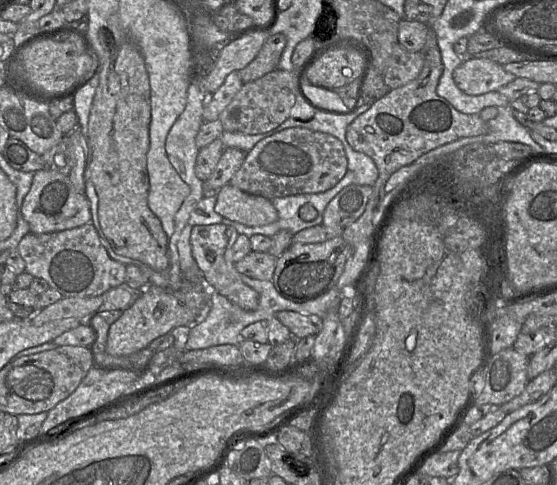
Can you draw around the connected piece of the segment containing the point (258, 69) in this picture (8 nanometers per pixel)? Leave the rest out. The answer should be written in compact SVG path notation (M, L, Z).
M284 34L270 35L254 60L239 71L242 82L244 84L252 82L278 69L286 43Z

